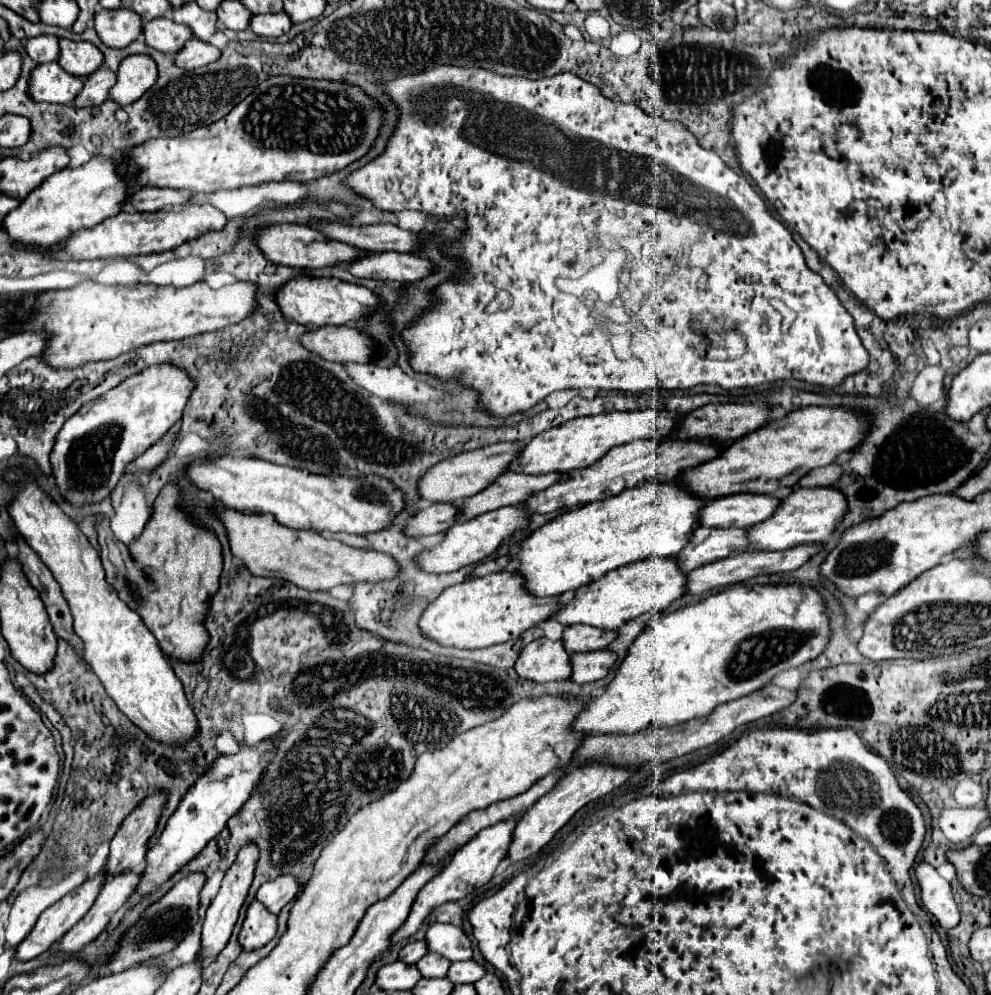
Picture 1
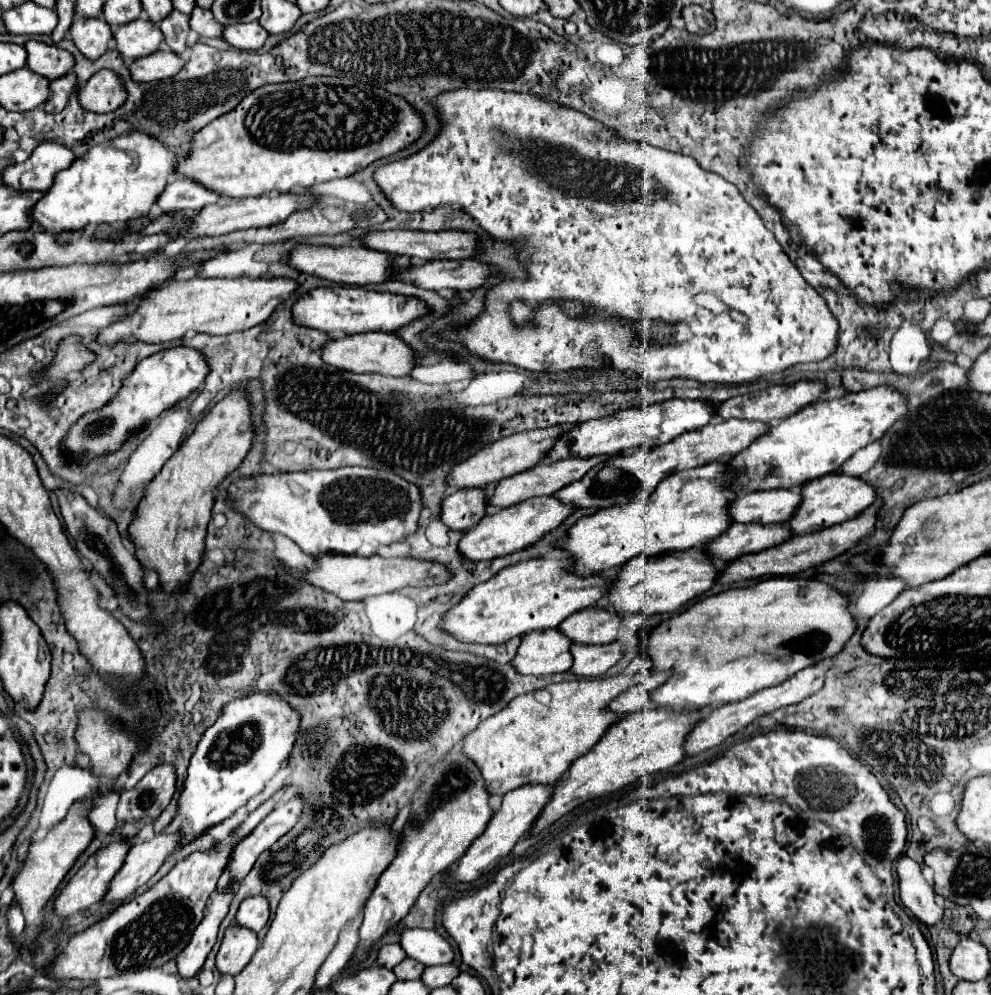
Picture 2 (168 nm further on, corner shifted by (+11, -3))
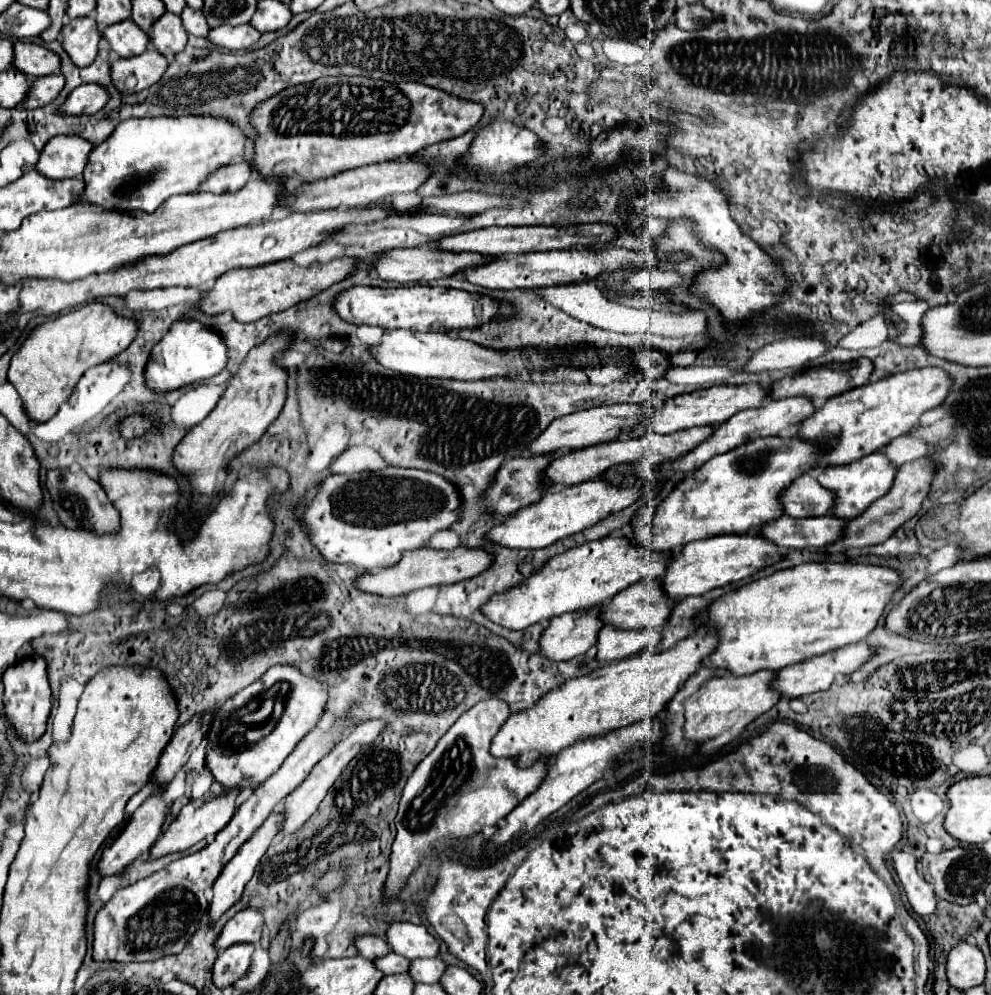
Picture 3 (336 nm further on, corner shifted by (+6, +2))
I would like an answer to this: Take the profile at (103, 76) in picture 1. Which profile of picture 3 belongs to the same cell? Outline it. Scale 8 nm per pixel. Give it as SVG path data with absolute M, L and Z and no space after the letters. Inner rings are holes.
M46 75L46 77L34 79L32 85L30 85L30 91L26 95L26 99L20 105L24 109L42 107L42 105L50 103L52 99L56 99L56 95L60 93L62 87L64 87L64 77L62 75Z

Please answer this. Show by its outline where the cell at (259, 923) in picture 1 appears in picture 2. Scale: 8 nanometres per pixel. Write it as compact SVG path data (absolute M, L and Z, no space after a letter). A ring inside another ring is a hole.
M231 922L225 930L225 938L217 954L217 968L221 974L235 976L249 964L255 952L257 952L257 934L251 932L249 928L239 926L237 922Z

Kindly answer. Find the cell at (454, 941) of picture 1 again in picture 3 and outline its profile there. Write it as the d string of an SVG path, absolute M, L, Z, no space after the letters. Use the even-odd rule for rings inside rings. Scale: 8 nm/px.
M392 923L386 931L386 941L394 953L406 959L438 955L438 941L426 931L424 925Z

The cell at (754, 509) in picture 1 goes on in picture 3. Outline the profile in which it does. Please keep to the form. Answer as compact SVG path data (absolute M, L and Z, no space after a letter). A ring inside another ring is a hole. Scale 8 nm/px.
M802 475L782 495L784 513L792 517L820 517L836 503L836 493L824 489L814 475Z

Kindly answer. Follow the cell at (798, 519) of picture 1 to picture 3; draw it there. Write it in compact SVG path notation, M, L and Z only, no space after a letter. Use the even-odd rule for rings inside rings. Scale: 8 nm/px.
M872 453L864 459L852 461L848 465L824 469L818 475L818 481L822 483L822 487L828 487L828 489L836 491L836 495L840 495L840 499L836 499L836 507L832 507L830 515L844 515L844 519L854 519L854 517L862 515L868 505L872 505L876 499L884 497L890 491L890 487L894 483L894 475L896 475L896 465L884 453Z

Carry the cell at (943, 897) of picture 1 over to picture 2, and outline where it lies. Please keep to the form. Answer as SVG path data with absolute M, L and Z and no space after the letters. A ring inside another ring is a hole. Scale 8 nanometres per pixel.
M901 856L897 860L897 876L901 902L905 904L905 908L909 908L913 916L925 926L937 924L943 918L943 908L935 904L935 890L923 878L921 866L915 860Z

